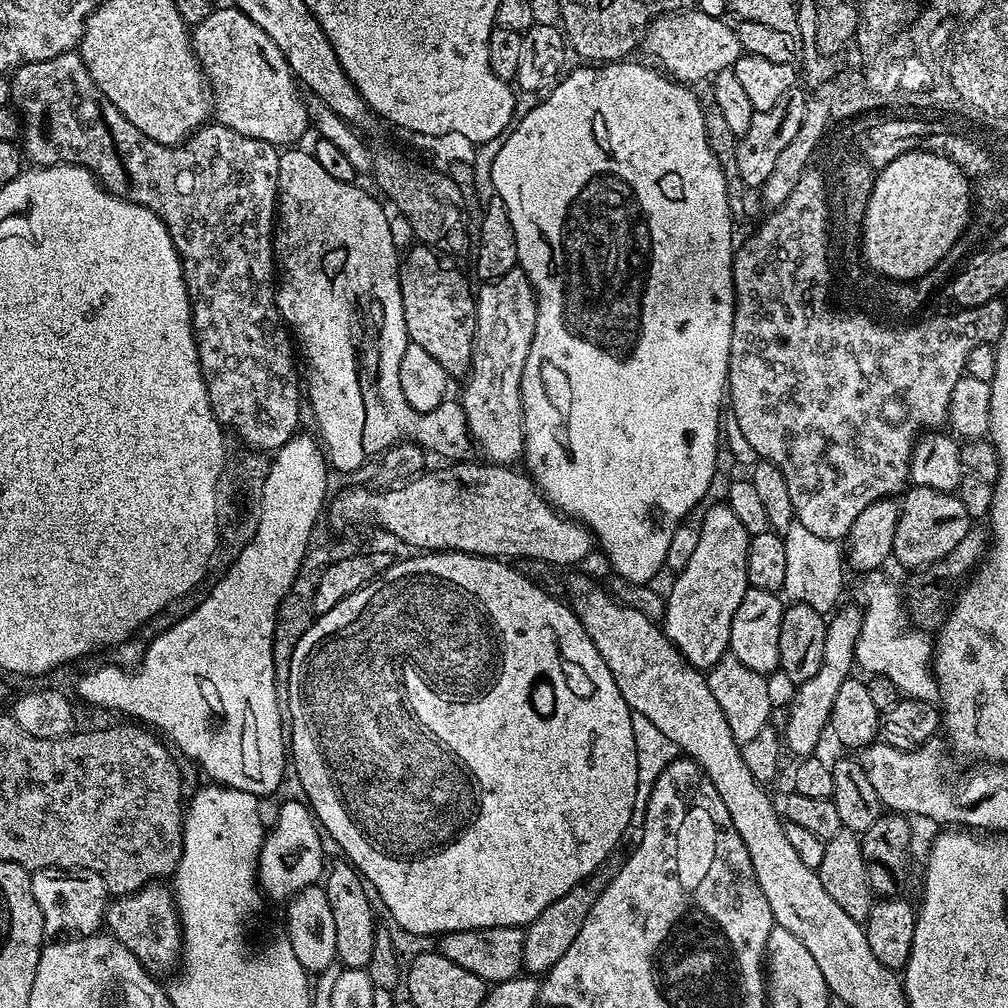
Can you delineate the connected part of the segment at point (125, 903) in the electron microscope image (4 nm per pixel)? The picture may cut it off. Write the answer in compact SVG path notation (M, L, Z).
M153 882L128 896L113 899L106 913L106 928L110 935L122 942L152 974L168 972L172 967L175 969L182 960L180 913L176 911L173 889L166 885L164 882Z

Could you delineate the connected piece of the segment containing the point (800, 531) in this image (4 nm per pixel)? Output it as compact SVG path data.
M795 522L782 535L786 546L783 595L789 601L805 604L825 614L831 613L837 607L836 599L840 596L840 587L844 584L844 572L846 573L846 560L841 545L834 540L818 538L818 534L813 534L811 530L806 530L806 526Z

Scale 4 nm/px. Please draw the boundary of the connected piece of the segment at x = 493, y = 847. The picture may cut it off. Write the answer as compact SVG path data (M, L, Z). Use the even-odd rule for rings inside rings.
M429 552L412 554L409 560L397 559L385 572L381 572L375 580L371 580L365 588L351 592L338 606L328 612L321 612L313 619L312 625L302 634L302 642L298 642L298 650L294 650L294 658L290 662L290 682L286 697L286 716L290 721L290 764L296 767L296 776L300 779L303 799L312 809L321 829L332 835L332 840L341 848L349 864L364 877L371 891L380 895L382 903L388 907L390 915L396 919L400 928L413 932L416 936L439 937L445 932L461 932L475 928L493 928L494 926L510 926L519 928L527 926L550 906L550 902L558 902L562 894L574 890L581 882L597 871L596 868L616 848L616 843L624 836L624 831L632 828L631 812L634 810L635 792L638 790L638 754L635 753L633 727L631 726L632 709L626 698L618 690L618 682L614 682L614 674L610 674L610 666L602 662L602 654L598 654L598 646L586 634L582 622L567 603L544 593L528 577L522 575L516 566L500 558L491 556L471 556L465 552ZM360 652L360 660L368 660L368 712L360 712L360 688L352 688L352 680L356 676L364 676L364 672L352 672L352 676L340 676L340 664L348 664L348 656L356 656Z

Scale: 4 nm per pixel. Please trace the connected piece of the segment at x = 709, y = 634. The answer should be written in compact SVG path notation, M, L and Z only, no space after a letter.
M720 502L698 520L698 546L684 569L675 573L676 581L666 592L662 627L664 635L695 668L713 668L729 651L730 622L738 602L750 587L746 574L746 554L750 539L746 526L738 522L727 502Z

